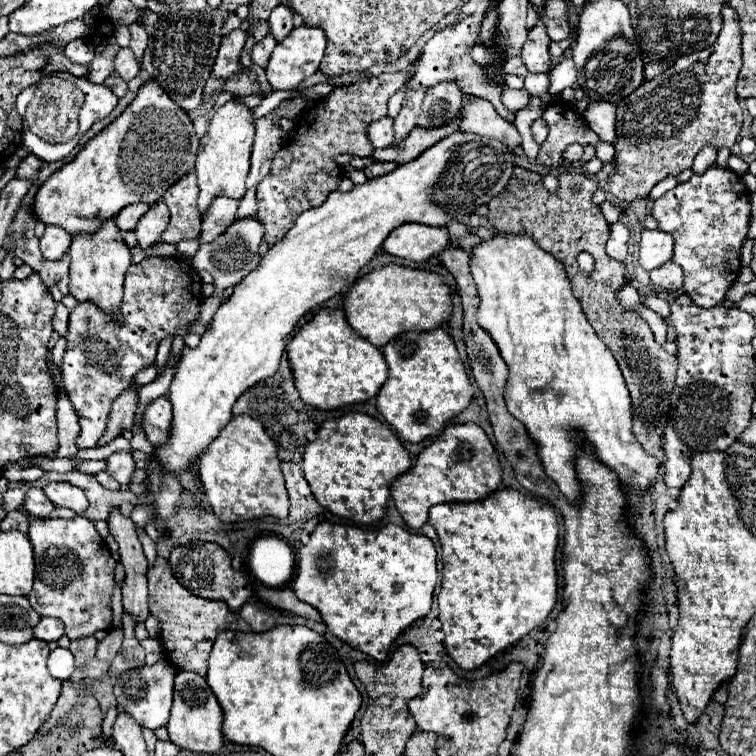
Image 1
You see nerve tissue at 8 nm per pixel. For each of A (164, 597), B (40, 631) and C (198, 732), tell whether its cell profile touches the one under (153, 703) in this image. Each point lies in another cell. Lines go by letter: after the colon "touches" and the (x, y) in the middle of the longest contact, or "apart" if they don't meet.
A: touches (171, 663)
B: apart
C: touches (172, 697)

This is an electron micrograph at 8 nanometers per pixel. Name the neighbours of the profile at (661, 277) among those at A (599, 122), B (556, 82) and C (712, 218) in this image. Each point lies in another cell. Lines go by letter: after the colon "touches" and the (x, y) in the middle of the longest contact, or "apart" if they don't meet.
A: apart
B: apart
C: touches (681, 269)

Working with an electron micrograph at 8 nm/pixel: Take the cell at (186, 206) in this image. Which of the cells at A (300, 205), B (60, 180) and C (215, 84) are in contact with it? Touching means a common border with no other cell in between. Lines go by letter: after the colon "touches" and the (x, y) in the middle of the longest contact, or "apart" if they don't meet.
A: apart
B: touches (175, 180)
C: apart

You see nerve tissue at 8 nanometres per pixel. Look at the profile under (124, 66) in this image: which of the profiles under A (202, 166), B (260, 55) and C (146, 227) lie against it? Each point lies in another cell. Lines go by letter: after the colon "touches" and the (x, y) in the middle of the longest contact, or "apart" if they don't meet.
A: apart
B: apart
C: apart

